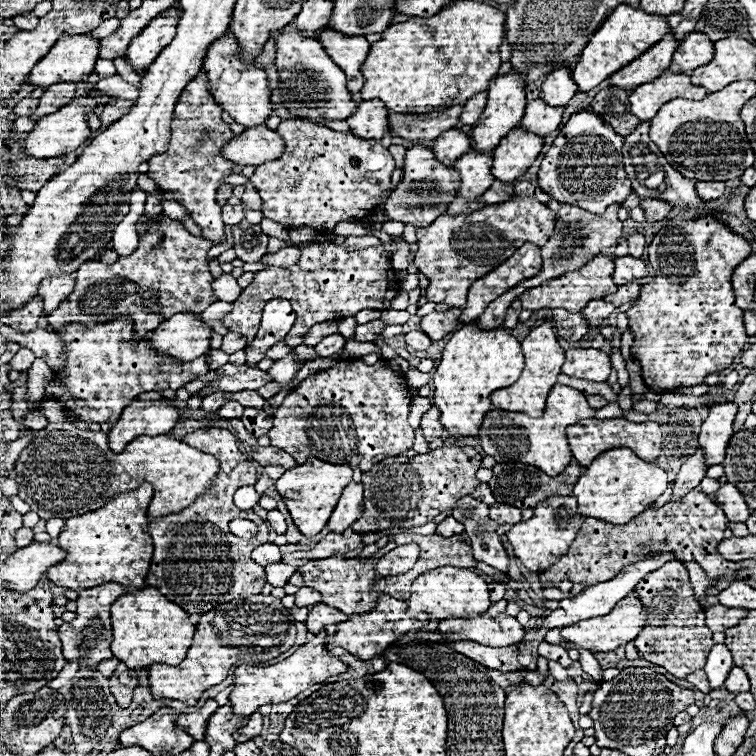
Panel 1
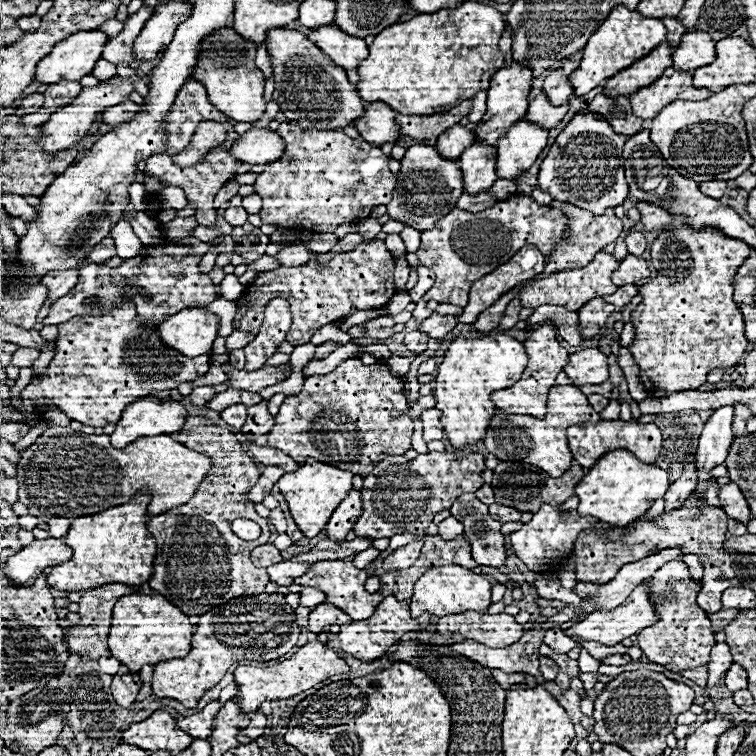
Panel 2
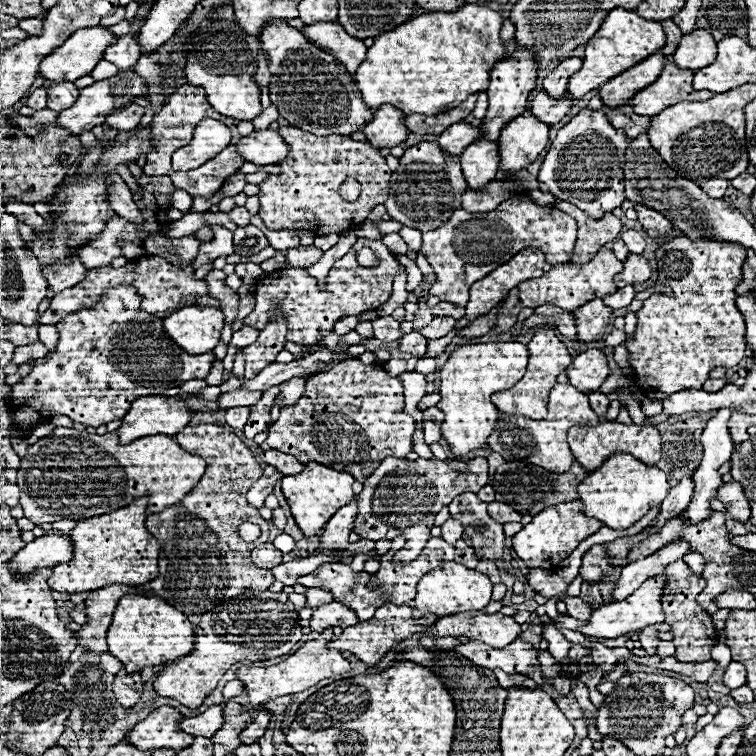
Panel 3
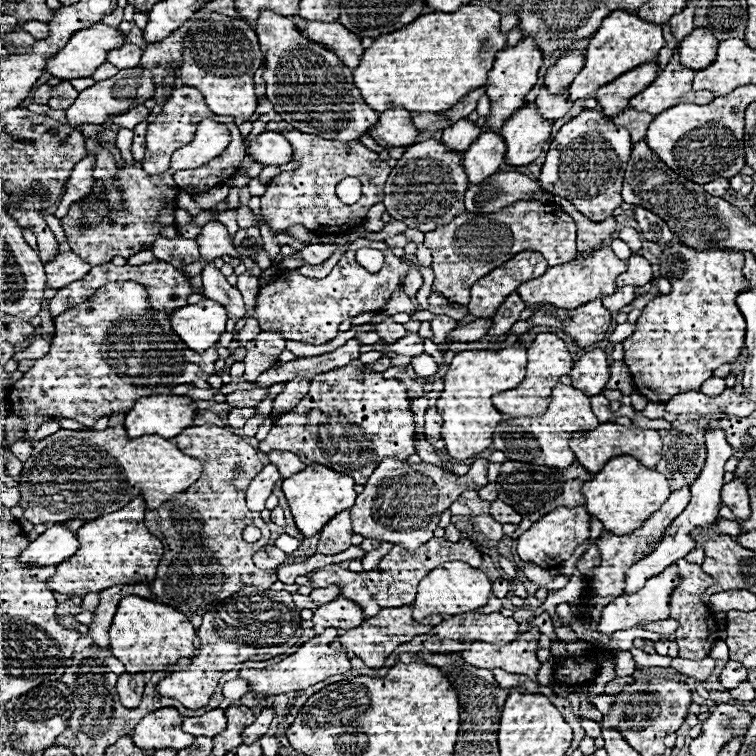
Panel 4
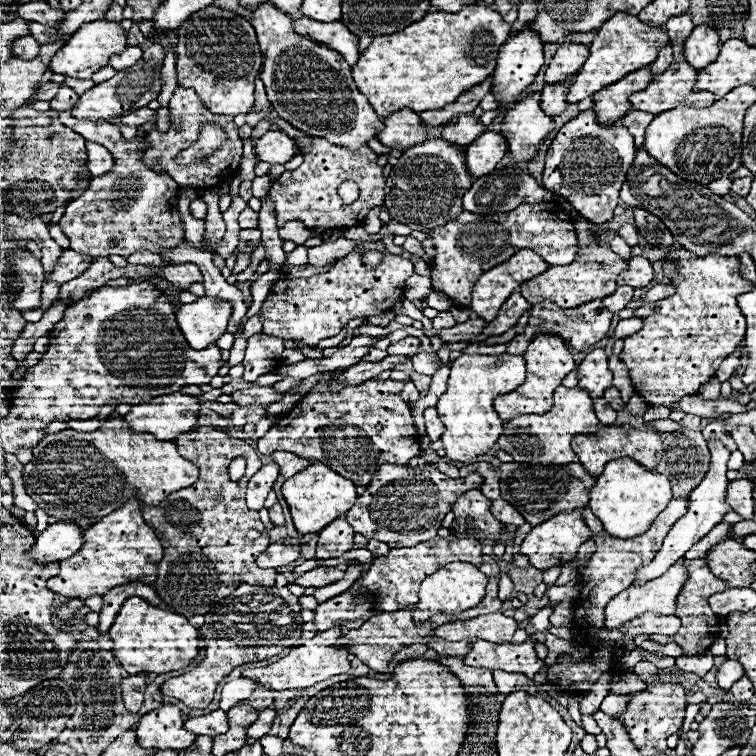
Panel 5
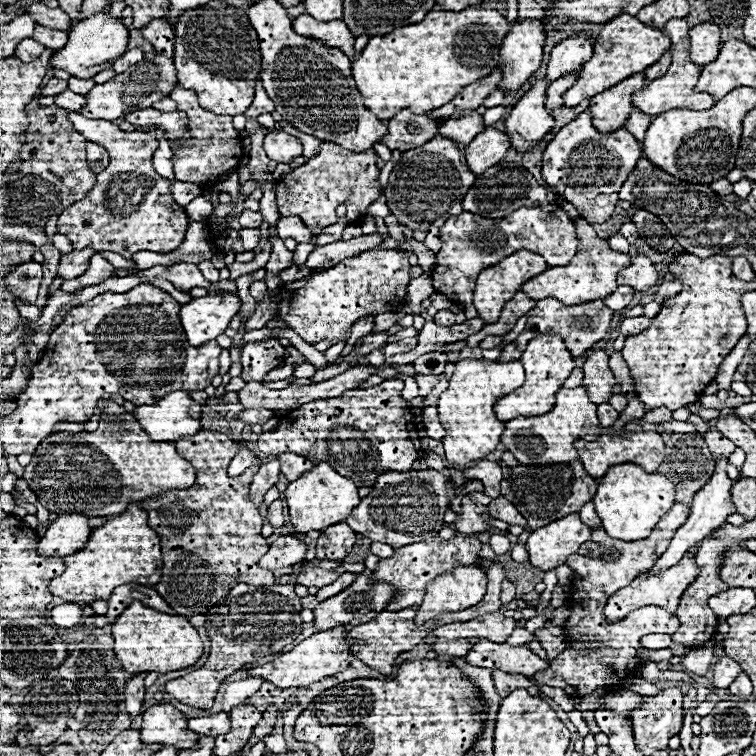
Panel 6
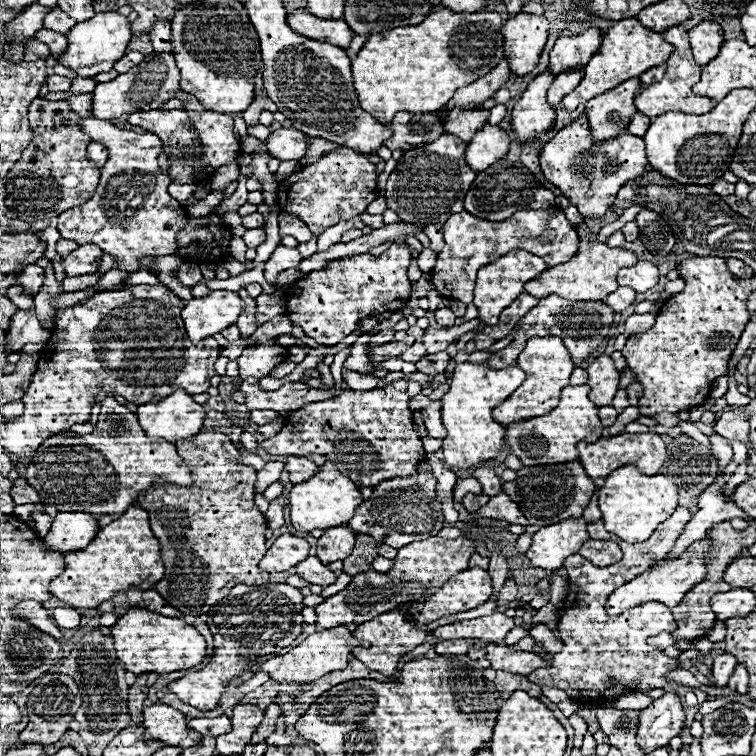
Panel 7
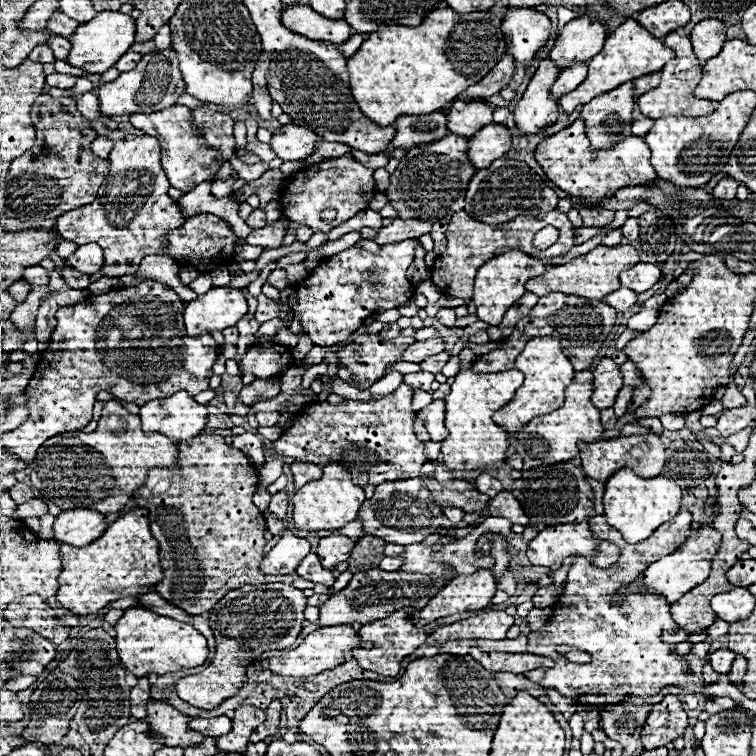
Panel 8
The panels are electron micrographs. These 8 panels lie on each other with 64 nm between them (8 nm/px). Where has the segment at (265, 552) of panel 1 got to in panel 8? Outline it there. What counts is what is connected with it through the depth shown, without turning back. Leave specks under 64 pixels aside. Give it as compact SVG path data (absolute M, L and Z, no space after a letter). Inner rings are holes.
M286 530L280 536L278 544L272 546L272 550L262 558L260 570L264 574L290 574L298 568L298 562L302 562L302 558L306 558L308 552L310 552L310 542Z

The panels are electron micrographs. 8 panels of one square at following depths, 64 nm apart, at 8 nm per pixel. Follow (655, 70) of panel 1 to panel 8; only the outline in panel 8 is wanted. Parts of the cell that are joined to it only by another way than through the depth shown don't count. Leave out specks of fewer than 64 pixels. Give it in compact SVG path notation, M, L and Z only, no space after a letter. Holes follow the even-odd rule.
M626 82L602 96L584 104L580 118L586 124L586 134L596 150L612 146L630 136L634 112L634 84Z

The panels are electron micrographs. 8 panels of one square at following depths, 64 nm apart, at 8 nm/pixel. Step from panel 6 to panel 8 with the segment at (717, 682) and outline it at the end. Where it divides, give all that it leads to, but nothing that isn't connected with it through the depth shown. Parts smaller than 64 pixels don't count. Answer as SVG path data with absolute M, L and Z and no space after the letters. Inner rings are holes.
M720 648L714 654L710 654L710 664L718 674L728 674L730 668L732 668L734 658L736 658L736 654L730 654L730 650Z

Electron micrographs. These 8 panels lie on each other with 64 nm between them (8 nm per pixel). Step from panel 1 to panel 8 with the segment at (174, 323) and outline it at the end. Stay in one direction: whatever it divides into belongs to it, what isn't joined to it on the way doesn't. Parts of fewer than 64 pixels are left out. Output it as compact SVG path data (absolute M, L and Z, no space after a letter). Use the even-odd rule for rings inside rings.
M212 288L186 304L184 322L188 336L198 338L202 334L212 334L214 330L236 326L246 312L248 304L240 290Z

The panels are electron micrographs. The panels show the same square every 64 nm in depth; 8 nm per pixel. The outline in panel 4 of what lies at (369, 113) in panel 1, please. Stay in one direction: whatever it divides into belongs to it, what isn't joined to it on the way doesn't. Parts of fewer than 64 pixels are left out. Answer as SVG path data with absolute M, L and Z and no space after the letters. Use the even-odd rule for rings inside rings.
M402 108L384 110L378 122L370 128L370 138L374 138L376 144L384 148L410 146L414 144L416 136L418 136L418 130L410 126L410 112Z

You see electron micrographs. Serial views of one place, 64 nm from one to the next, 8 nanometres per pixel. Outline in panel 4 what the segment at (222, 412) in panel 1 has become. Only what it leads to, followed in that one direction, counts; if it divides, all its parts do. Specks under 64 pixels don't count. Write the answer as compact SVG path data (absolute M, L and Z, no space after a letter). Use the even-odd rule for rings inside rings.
M232 408L228 412L228 426L232 428L242 428L246 424L248 418L252 418L256 414L254 408Z

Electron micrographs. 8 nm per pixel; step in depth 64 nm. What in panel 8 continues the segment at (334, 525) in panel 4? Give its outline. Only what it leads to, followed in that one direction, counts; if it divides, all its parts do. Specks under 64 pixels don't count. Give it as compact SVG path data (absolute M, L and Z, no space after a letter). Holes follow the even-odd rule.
M334 530L330 536L326 538L320 538L318 542L318 556L320 556L320 562L324 568L332 570L338 562L344 562L348 560L350 552L354 548L354 540L340 534L338 530Z

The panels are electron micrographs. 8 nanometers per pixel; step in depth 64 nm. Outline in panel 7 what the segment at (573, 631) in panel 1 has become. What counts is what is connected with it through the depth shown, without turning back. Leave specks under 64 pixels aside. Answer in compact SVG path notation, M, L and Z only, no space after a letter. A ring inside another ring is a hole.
M710 538L702 540L702 542L694 542L688 546L688 550L676 558L674 562L656 562L648 572L640 574L638 578L630 580L626 586L620 586L614 594L610 594L608 604L606 604L606 612L610 616L620 616L624 610L646 604L646 602L662 602L668 608L678 606L678 602L684 598L686 590L690 590L690 586L702 582L704 578L704 558L703 555L708 551L710 546Z

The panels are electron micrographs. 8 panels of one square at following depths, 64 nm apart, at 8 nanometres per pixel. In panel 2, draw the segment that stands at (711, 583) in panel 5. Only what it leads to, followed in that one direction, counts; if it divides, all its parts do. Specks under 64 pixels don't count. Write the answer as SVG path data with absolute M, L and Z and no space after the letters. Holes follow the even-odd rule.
M680 560L664 564L662 570L656 570L656 574L646 580L646 586L658 620L638 634L638 646L644 656L650 662L666 666L674 674L708 664L710 648L716 644L716 640L706 612L696 604L700 584L696 584L690 572L686 572L686 564Z

